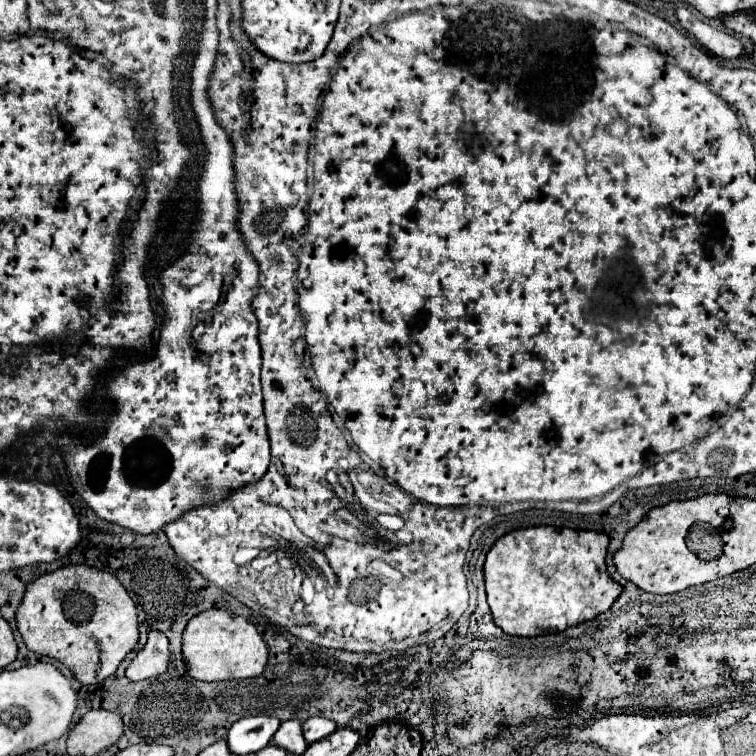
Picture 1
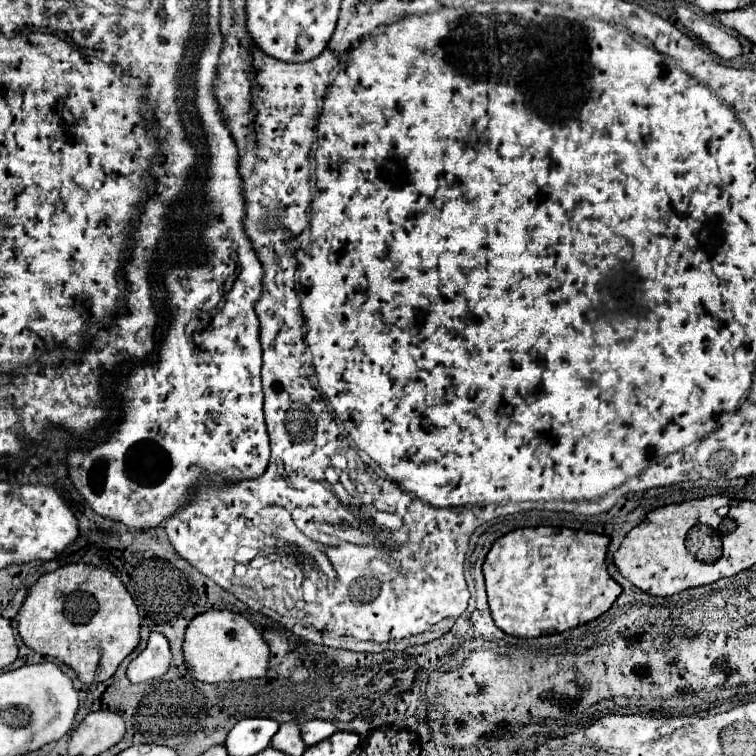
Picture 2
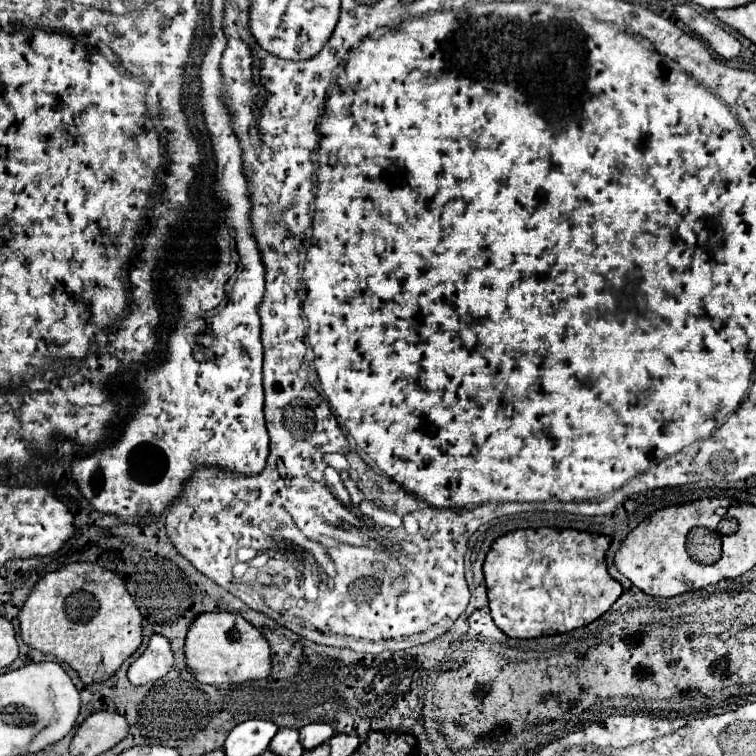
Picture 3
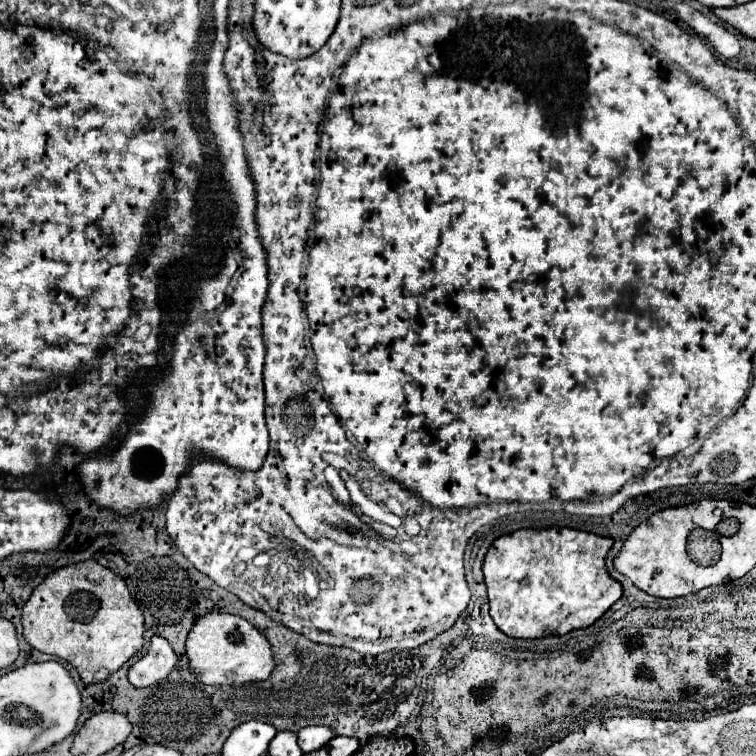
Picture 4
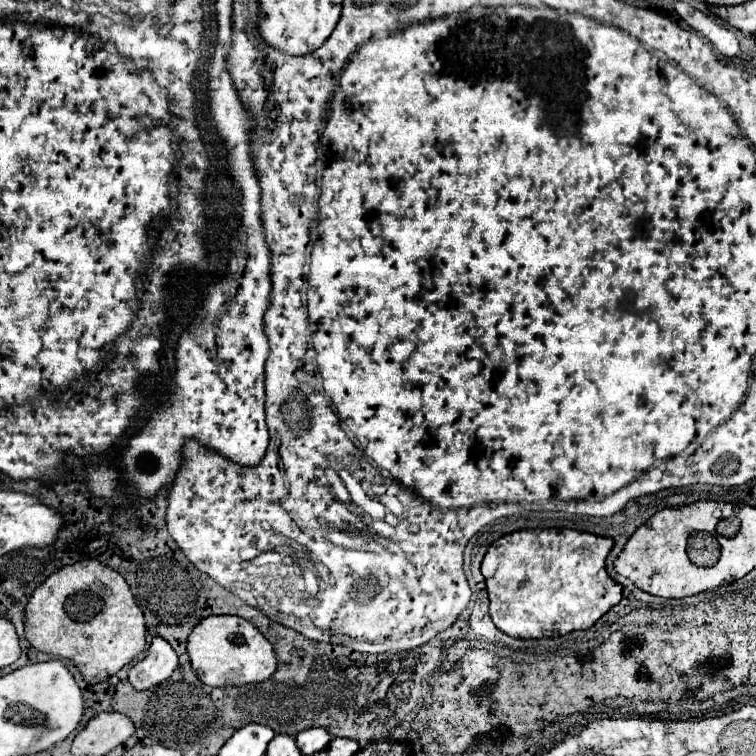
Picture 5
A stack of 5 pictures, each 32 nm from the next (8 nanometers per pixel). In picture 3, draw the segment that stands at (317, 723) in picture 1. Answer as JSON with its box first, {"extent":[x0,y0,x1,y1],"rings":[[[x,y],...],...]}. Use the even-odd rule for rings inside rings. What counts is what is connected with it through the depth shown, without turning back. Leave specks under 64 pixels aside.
{"extent":[300,724,334,750],"rings":[[[308,724],[300,730],[300,744],[304,750],[312,750],[318,748],[322,742],[328,742],[334,736],[332,728],[328,728],[328,724]]]}

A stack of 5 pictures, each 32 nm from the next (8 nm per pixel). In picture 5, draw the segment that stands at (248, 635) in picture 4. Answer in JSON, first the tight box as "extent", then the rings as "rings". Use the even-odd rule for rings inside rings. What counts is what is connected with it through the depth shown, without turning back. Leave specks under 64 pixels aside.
{"extent":[188,616,276,686],"rings":[[[210,616],[200,622],[188,638],[188,656],[198,678],[208,686],[244,686],[268,680],[276,668],[274,646],[262,632],[240,616]]]}

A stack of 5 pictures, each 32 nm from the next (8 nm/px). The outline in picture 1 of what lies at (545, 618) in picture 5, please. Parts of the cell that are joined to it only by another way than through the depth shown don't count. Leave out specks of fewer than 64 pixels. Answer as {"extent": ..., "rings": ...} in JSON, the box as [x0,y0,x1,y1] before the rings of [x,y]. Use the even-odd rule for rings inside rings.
{"extent":[484,526,622,636],"rings":[[[554,526],[520,528],[496,540],[484,562],[486,594],[494,624],[512,636],[540,636],[540,634],[564,632],[570,626],[582,624],[606,612],[622,592],[622,586],[614,582],[606,572],[604,560],[608,542],[610,538],[602,532]]]}

